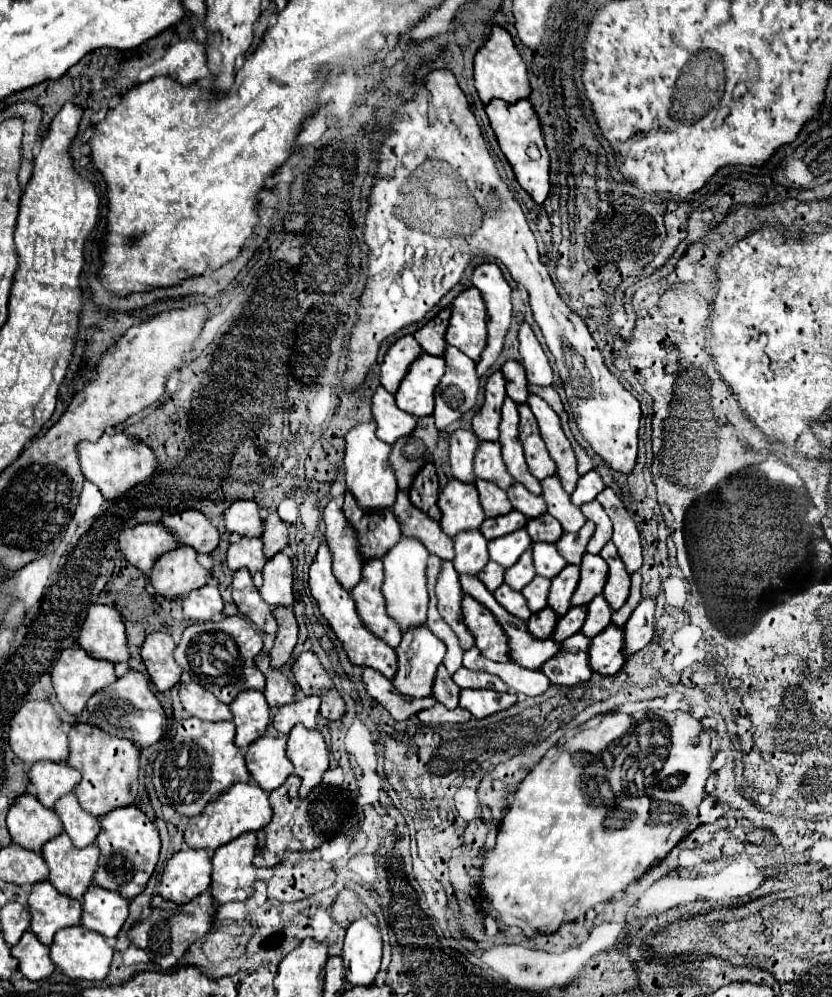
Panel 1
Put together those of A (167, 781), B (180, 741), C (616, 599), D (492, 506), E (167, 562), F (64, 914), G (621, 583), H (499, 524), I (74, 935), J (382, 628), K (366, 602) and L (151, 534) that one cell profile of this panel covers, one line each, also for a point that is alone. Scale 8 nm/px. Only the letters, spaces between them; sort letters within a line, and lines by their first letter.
A B
C G
D
E
F
H
I
J K
L

